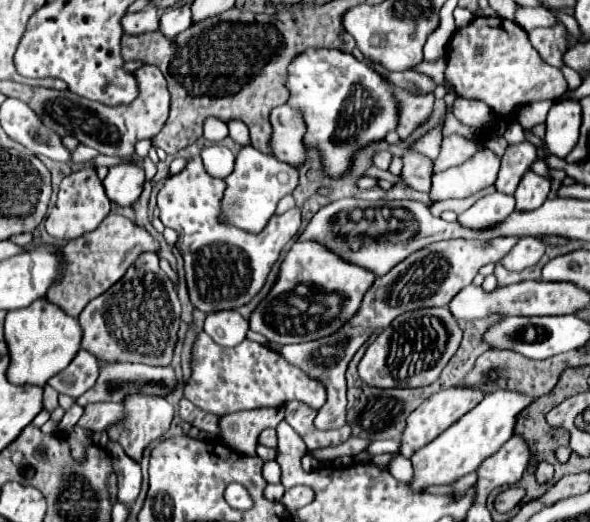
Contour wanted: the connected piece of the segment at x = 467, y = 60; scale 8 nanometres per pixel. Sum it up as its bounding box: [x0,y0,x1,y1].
[446,17,568,123]

